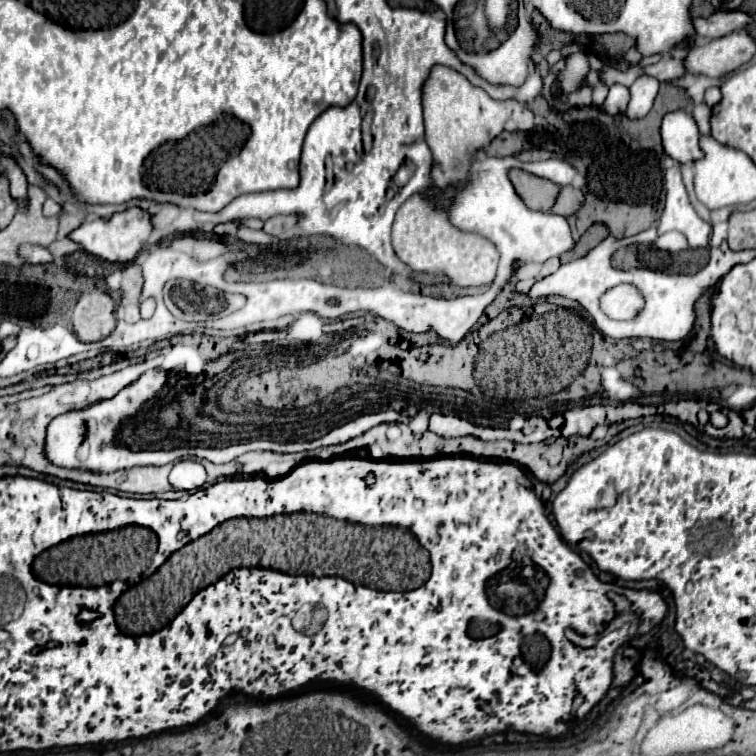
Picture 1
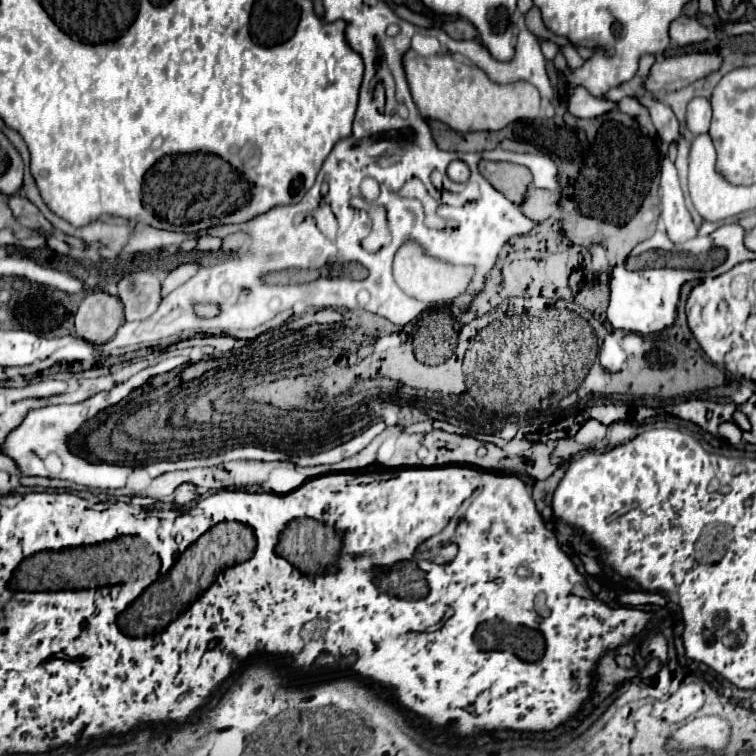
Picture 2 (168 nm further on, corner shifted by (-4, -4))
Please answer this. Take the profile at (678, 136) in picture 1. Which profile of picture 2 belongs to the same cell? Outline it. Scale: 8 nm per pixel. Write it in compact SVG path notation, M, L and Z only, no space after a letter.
M648 95L640 97L640 103L648 109L650 119L652 119L652 123L658 131L658 137L662 141L672 143L680 137L680 123L678 123L678 119L674 117L674 113L668 105L664 105L662 101L658 101L654 97L648 97Z

